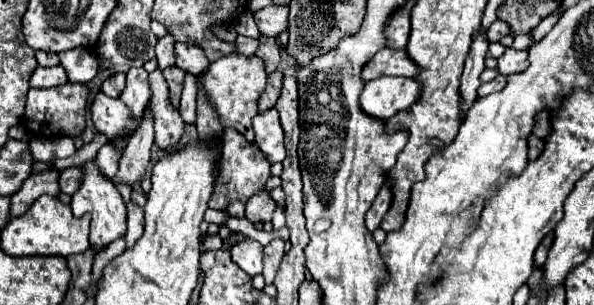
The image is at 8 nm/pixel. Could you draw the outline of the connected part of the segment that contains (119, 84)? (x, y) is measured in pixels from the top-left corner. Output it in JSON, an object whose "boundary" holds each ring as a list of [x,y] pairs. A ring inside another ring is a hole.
{"boundary":[[[112,74],[110,78],[106,78],[106,82],[102,84],[102,92],[110,98],[118,98],[120,92],[124,90],[126,84],[126,76],[124,74]]]}

